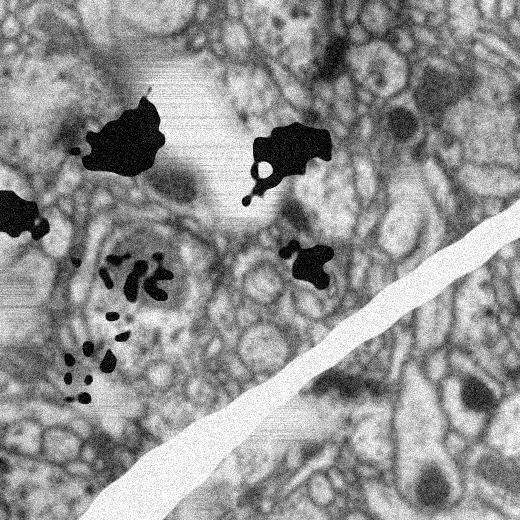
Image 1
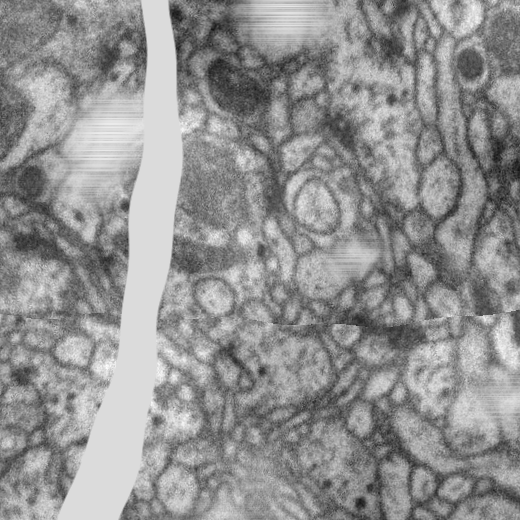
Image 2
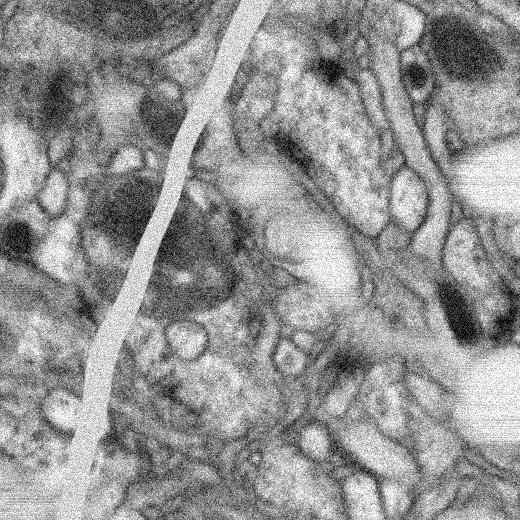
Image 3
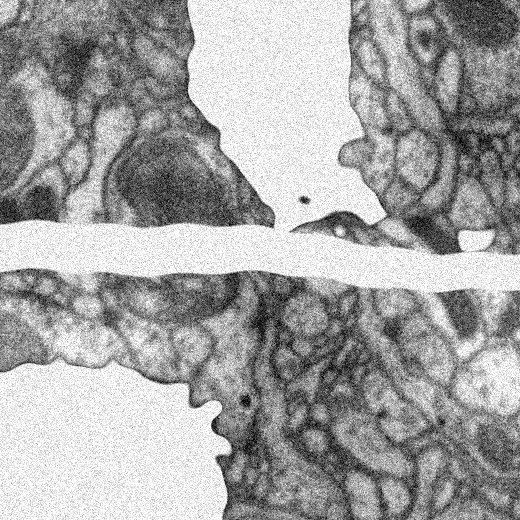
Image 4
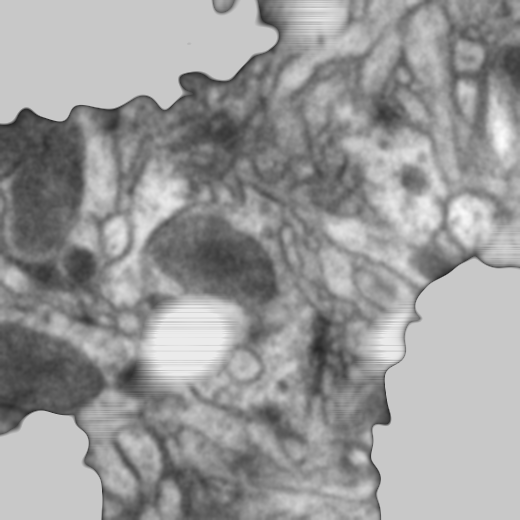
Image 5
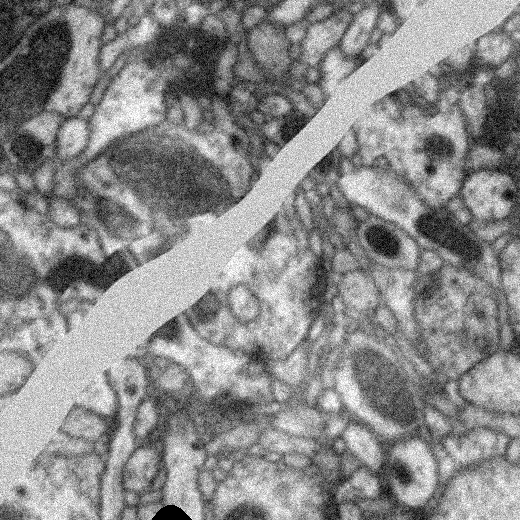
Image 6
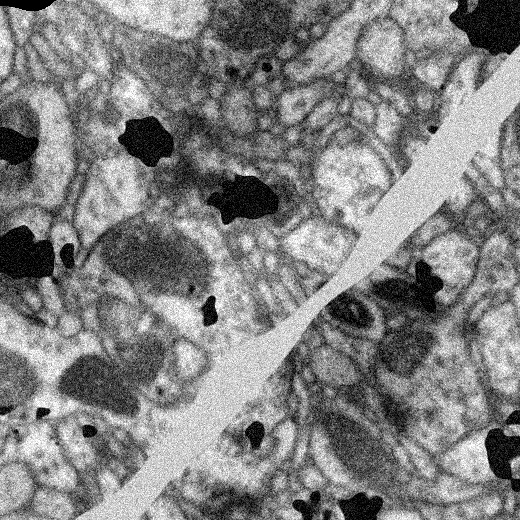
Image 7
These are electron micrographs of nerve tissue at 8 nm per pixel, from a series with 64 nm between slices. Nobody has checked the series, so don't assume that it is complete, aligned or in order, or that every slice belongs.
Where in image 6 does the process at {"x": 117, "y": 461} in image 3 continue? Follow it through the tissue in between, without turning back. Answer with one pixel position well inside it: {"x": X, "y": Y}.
{"x": 44, "y": 335}

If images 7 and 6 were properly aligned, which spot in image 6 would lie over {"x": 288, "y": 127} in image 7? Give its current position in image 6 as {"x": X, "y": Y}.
{"x": 319, "y": 62}

